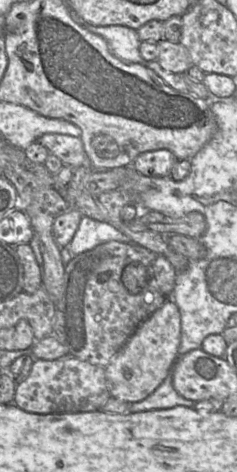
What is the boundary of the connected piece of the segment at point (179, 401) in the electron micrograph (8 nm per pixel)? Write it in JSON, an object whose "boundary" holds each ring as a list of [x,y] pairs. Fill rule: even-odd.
{"boundary":[[[173,366],[161,385],[147,398],[130,404],[129,412],[169,409],[175,406],[194,407],[196,402],[181,396],[173,386]]]}

